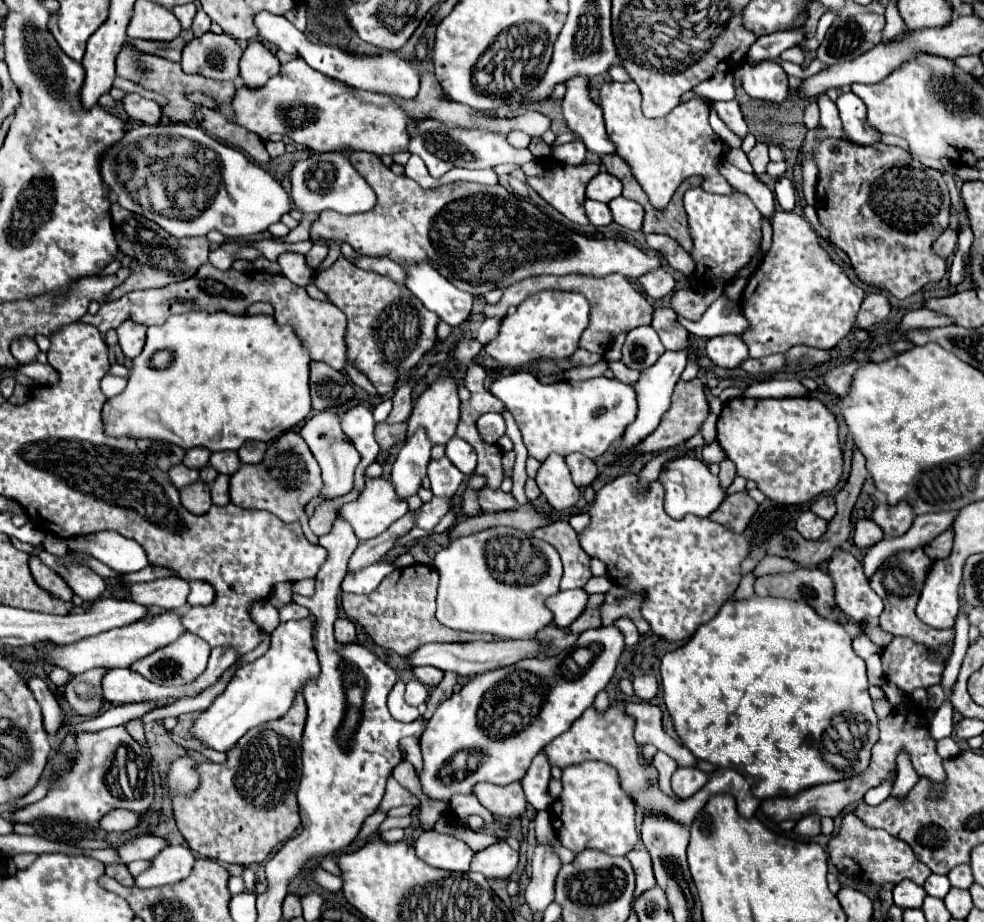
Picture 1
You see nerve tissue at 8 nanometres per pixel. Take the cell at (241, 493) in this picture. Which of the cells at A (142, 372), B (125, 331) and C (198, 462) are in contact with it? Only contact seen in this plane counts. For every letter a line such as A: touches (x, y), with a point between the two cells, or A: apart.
A: touches (279, 436)
B: apart
C: apart

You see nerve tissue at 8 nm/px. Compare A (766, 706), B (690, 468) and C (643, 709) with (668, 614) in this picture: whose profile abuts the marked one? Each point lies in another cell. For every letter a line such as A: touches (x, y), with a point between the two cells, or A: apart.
A: touches (709, 619)
B: touches (669, 514)
C: apart

